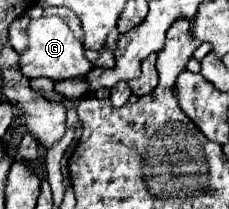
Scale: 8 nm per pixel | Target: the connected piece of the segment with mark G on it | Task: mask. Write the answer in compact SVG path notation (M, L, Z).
M39 17L31 19L27 25L27 47L19 55L19 69L27 79L37 77L49 77L53 81L69 79L69 77L81 77L91 71L91 63L83 55L83 45L73 37L73 31L61 17Z

